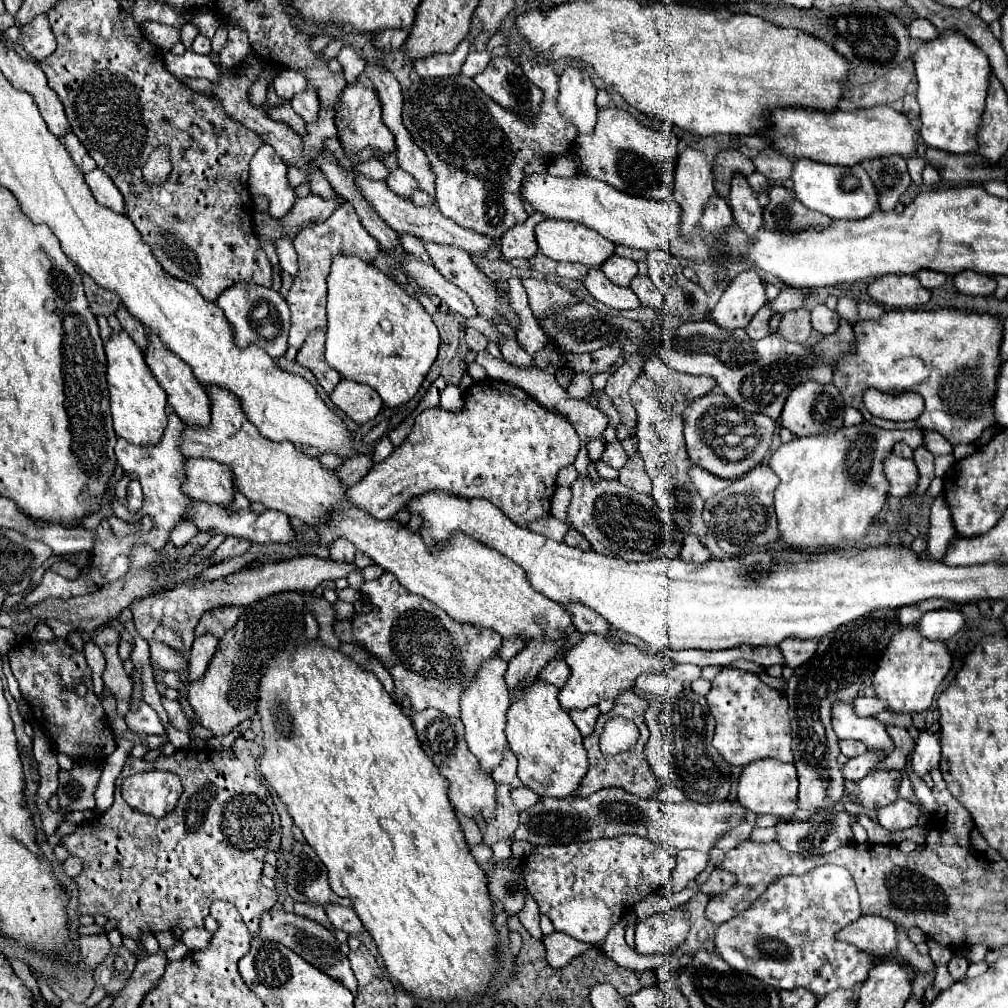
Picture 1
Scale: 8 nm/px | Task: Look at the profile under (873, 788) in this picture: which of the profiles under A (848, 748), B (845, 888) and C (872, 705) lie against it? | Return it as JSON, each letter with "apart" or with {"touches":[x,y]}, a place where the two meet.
{"A":"apart","B":"apart","C":"apart"}

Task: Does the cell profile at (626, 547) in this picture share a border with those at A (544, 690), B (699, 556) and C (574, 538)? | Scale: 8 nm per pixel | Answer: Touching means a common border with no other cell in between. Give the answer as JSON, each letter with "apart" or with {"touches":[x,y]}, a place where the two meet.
{"A":"apart","B":{"touches":[682,546]},"C":{"touches":[582,536]}}

